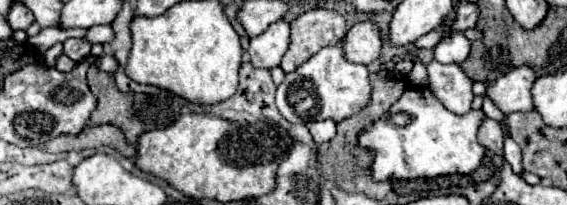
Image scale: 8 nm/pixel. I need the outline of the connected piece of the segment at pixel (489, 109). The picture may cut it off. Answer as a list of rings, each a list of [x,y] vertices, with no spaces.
[[[484,96],[484,106],[482,106],[482,110],[484,110],[484,114],[488,116],[488,118],[494,118],[494,120],[498,120],[502,126],[504,126],[504,132],[508,132],[508,126],[506,126],[506,122],[504,122],[504,116],[500,114],[500,110],[498,110],[498,106],[488,98],[488,96]]]

